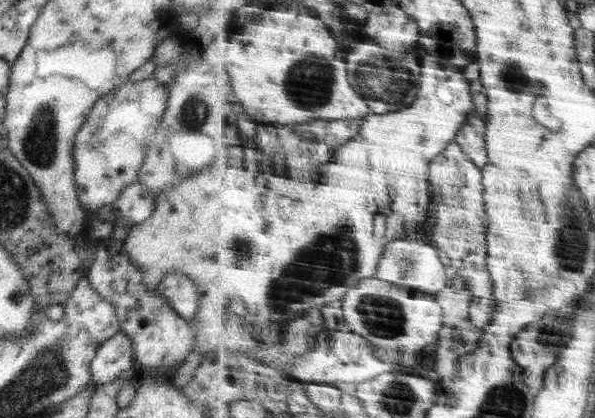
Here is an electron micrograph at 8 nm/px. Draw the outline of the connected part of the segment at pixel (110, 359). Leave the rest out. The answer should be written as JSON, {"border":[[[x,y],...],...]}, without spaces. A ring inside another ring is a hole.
{"border":[[[120,330],[97,348],[96,356],[94,356],[90,365],[91,382],[93,382],[94,386],[97,386],[121,380],[122,374],[126,372],[133,363],[134,351],[132,341],[124,331]]]}

